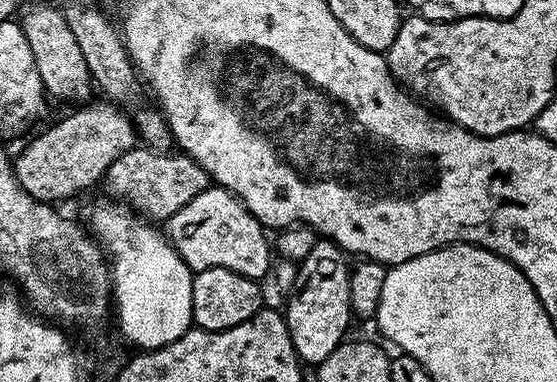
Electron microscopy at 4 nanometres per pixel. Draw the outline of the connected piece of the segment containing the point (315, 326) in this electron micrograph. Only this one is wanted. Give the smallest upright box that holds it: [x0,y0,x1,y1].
[285,238,353,364]

